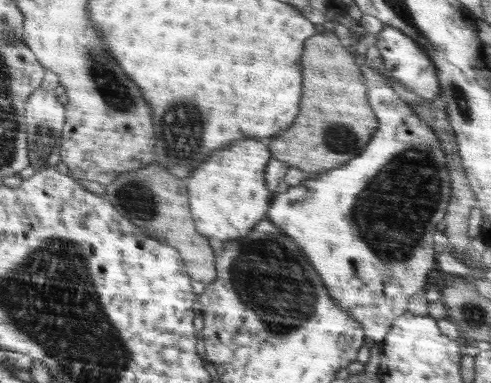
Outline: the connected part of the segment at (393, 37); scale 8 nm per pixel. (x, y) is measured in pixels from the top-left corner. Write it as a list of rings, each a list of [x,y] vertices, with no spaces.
[[[385,25],[382,32],[373,35],[373,42],[384,62],[384,67],[390,72],[390,76],[404,84],[408,90],[412,90],[418,96],[424,98],[424,104],[433,101],[440,94],[440,84],[436,75],[436,66],[430,60],[430,56],[418,46],[414,38],[406,36],[400,29]]]

